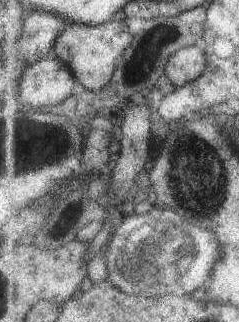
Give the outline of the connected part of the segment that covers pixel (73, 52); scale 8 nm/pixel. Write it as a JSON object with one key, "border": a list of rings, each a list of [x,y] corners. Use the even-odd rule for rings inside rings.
{"border":[[[121,16],[98,26],[68,23],[55,42],[56,58],[73,72],[78,82],[88,90],[102,90],[112,80],[116,60],[132,42],[134,35],[122,21]]]}

